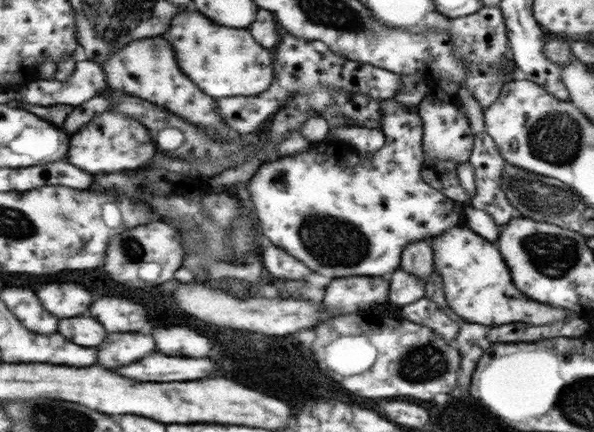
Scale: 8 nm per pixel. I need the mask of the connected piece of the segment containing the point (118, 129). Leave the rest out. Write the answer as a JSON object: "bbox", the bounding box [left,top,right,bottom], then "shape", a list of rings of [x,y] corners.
{"bbox":[72,111,158,173],"shape":[[[108,111],[88,123],[80,133],[74,135],[72,147],[72,163],[90,171],[90,173],[114,173],[122,169],[136,169],[158,152],[157,144],[151,139],[149,129],[132,117],[126,117],[118,111]]]}

